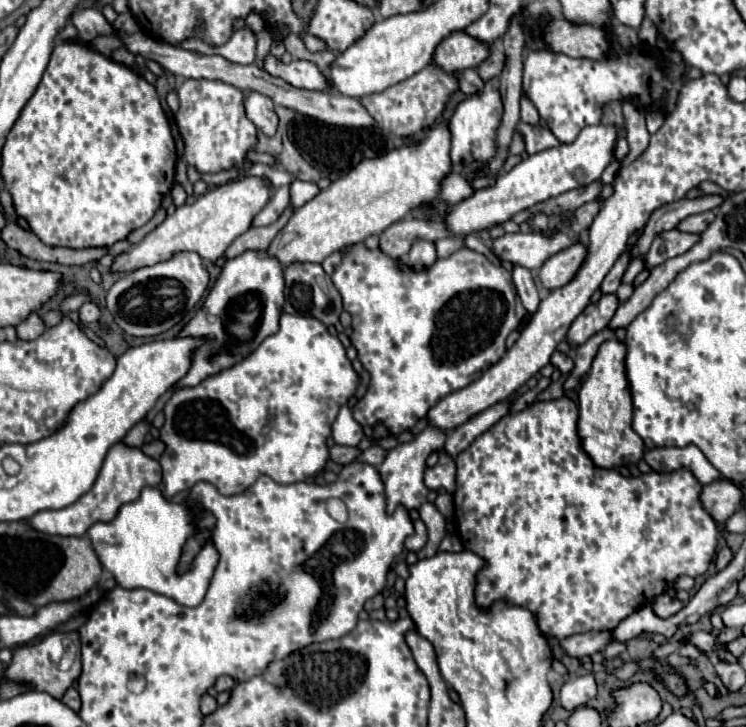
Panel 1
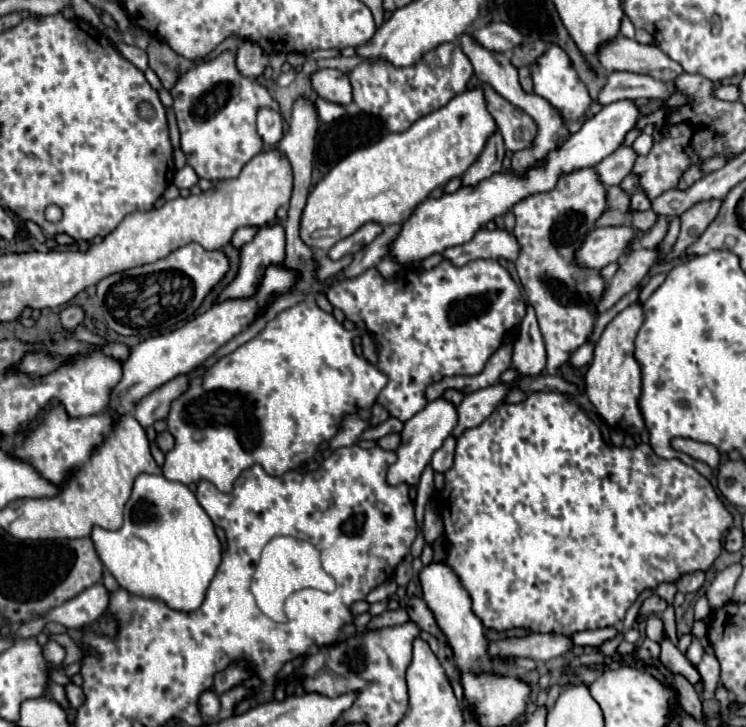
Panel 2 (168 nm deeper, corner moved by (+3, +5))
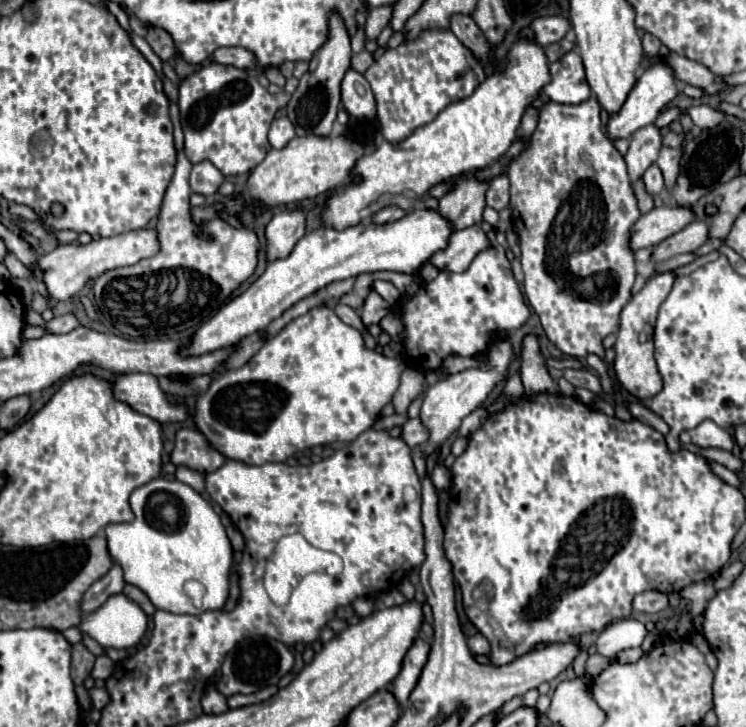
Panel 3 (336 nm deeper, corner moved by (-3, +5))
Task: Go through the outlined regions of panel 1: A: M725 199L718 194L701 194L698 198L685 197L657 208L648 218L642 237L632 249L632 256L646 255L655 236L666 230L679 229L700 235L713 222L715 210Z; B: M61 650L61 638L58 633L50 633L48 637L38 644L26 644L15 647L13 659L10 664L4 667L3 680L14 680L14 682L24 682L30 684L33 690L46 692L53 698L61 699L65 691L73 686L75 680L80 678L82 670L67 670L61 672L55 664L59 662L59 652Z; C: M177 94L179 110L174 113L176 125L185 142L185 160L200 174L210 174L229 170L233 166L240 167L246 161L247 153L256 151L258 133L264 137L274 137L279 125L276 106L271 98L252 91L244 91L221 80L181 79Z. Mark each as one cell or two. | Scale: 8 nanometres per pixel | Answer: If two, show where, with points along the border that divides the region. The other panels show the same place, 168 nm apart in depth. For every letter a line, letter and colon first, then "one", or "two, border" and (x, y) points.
A: two, border (714, 210), (709, 209), (688, 215), (676, 226), (677, 228)
B: one
C: two, border (246, 91), (243, 103), (245, 114), (259, 131)

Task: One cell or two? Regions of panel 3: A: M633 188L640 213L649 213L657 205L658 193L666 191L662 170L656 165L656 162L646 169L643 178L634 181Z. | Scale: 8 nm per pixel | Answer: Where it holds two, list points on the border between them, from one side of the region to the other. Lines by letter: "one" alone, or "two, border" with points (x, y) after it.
A: two, border (643, 178), (642, 181), (646, 190), (656, 198)

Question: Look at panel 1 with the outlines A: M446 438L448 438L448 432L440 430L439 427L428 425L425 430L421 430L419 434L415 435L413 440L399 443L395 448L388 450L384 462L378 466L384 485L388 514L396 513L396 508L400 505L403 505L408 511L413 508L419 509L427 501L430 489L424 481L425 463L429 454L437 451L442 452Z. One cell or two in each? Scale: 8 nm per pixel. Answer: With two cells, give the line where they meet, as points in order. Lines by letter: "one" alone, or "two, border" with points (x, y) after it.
A: one

